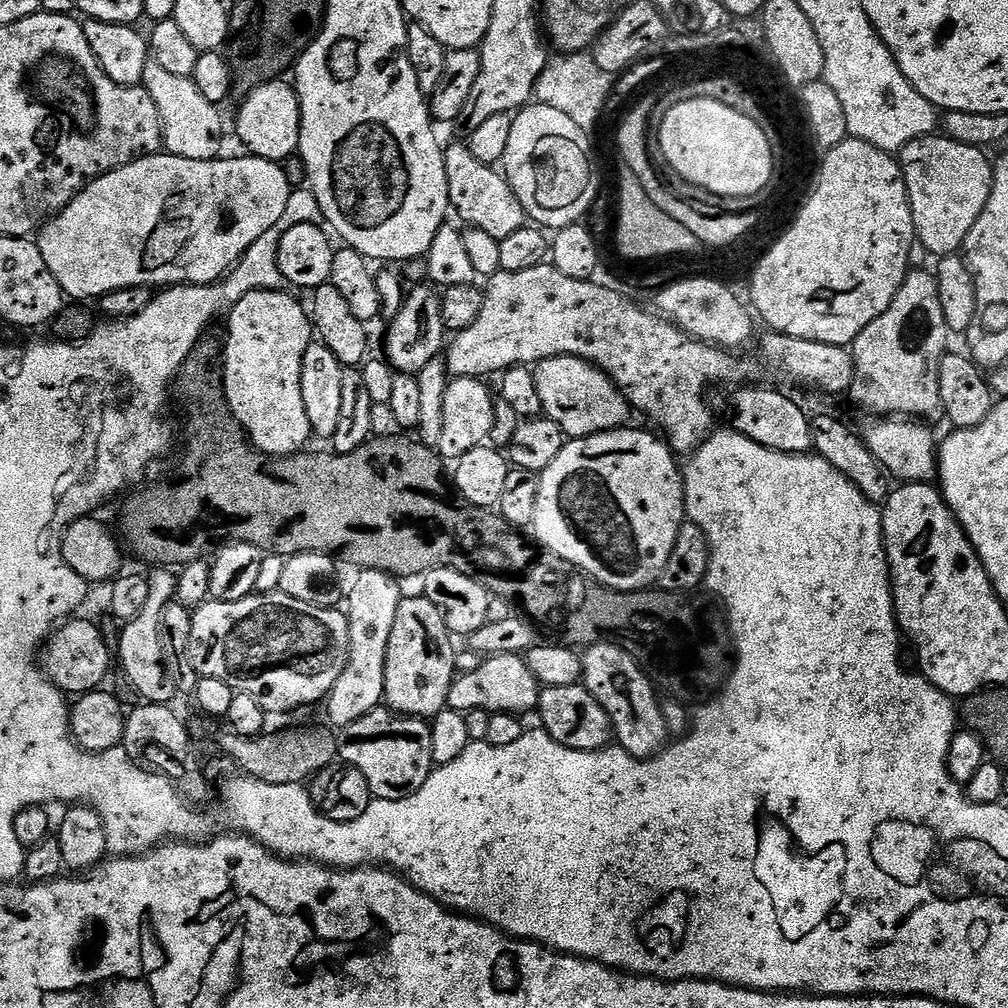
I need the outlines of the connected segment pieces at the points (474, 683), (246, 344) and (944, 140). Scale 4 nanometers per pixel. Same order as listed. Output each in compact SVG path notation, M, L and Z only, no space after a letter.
M502 654L487 657L478 670L461 672L450 686L448 708L453 712L475 714L478 711L493 713L523 714L537 707L540 702L542 685L528 669L523 655Z
M277 290L274 292L251 292L232 307L231 312L227 313L228 320L228 340L224 344L224 389L228 405L231 406L232 412L236 416L245 432L248 433L248 439L260 449L261 452L269 456L291 456L292 453L301 451L308 439L313 439L314 433L310 426L310 418L306 416L306 402L302 400L302 358L306 354L309 344L314 340L314 325L310 319L309 313L295 300L292 296L287 296L287 291Z
M943 134L918 138L898 153L900 169L904 171L910 210L914 218L916 238L921 240L933 257L939 258L959 253L964 247L964 239L970 234L974 222L978 222L982 210L986 210L994 171L993 161L991 159L988 161L988 156L987 151L966 146L962 142L954 142Z

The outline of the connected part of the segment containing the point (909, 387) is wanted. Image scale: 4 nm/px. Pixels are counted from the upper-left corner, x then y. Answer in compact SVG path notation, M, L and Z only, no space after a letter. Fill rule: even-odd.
M909 271L902 282L898 294L894 294L894 302L858 338L850 345L852 361L854 362L854 382L847 391L849 397L860 408L872 412L873 417L906 416L919 418L924 422L940 420L944 415L942 394L938 390L938 366L945 352L949 351L950 333L946 326L946 317L942 314L942 302L938 299L938 282L931 271Z

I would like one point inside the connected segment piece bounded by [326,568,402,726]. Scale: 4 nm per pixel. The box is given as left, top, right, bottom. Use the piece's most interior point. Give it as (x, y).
(373, 601)

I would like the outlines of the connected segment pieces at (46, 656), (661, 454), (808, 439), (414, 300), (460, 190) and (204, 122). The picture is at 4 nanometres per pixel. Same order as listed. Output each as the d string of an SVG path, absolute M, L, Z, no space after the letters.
M72 618L59 625L48 637L42 649L42 667L49 680L65 694L83 694L85 692L94 692L105 687L104 679L108 676L112 664L114 668L114 656L110 653L110 645L104 641L104 634L99 623L91 624L88 620L81 618Z
M625 426L614 432L599 432L593 436L572 438L564 443L558 458L554 458L554 462L550 462L550 466L546 466L546 470L539 473L538 502L531 522L531 527L536 528L537 537L535 536L535 539L538 541L539 547L554 553L555 556L566 562L570 562L591 579L605 584L607 588L616 588L619 592L638 592L651 589L659 581L662 570L670 558L670 550L674 550L678 530L686 522L682 468L679 463L676 465L677 457L671 447L663 439L660 440L655 440L648 432L635 432L632 426Z
M740 388L732 396L732 420L735 431L746 438L786 454L803 456L813 451L812 421L790 397L776 388Z
M423 282L407 293L404 307L391 321L388 337L384 340L384 352L389 364L400 374L418 374L430 358L441 355L446 348L444 311L440 305L441 293L431 283Z
M467 143L447 145L444 148L446 162L446 182L448 183L448 203L457 212L468 228L477 228L490 238L502 241L510 234L518 234L526 226L522 202L508 185L508 178L499 167L479 161Z
M150 62L144 71L142 87L158 106L158 114L164 127L163 147L171 155L195 160L215 160L221 155L220 139L224 136L224 124L220 121L221 109L202 95L202 90L198 90L191 76L178 77Z

